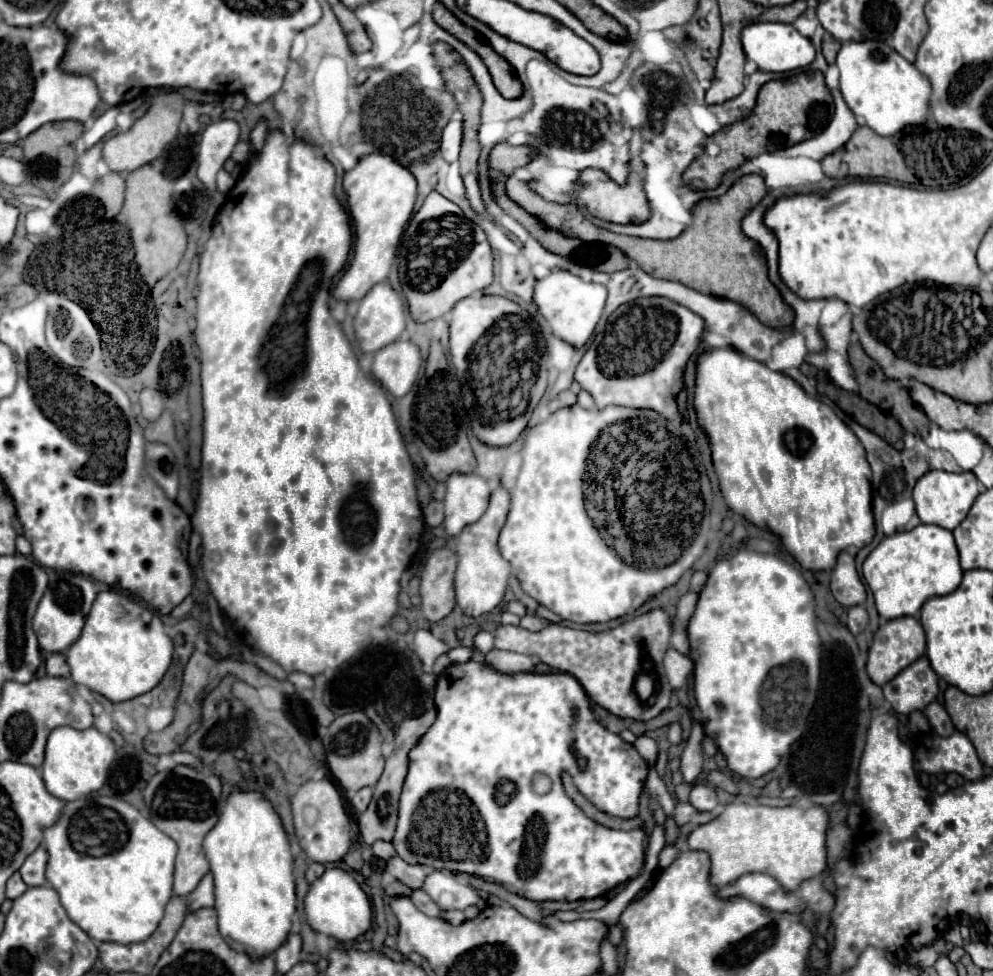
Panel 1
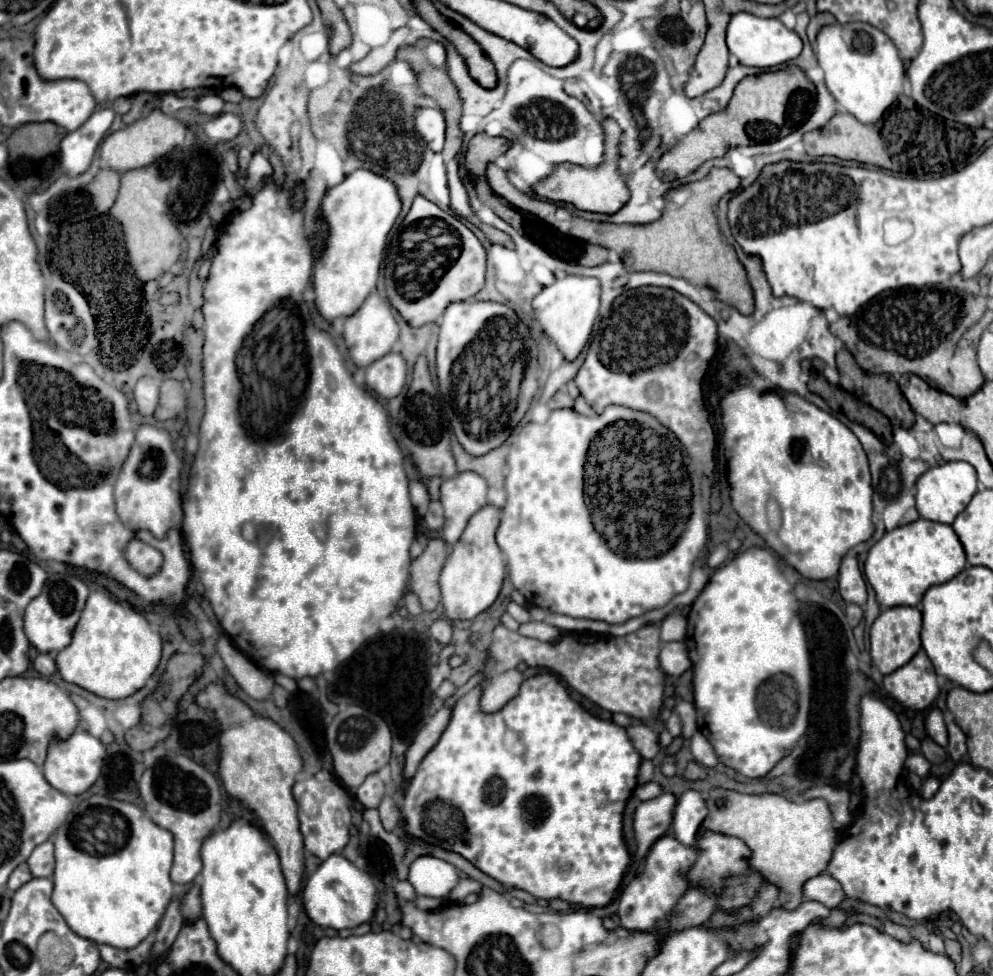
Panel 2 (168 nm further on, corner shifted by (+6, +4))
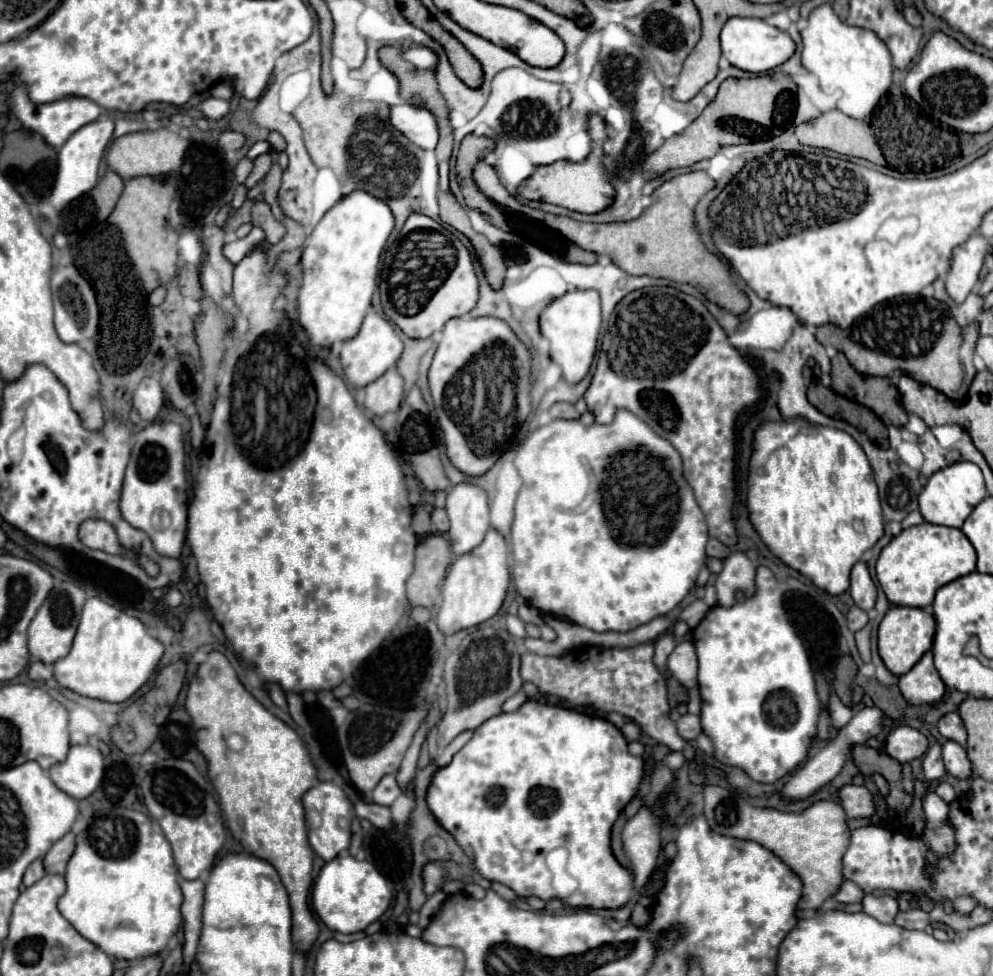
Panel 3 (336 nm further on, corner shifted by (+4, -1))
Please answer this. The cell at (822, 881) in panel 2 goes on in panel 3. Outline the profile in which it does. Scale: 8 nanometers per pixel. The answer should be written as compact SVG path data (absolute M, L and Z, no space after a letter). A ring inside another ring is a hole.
M842 881L838 893L834 895L838 903L860 903L862 897L864 897L862 889L858 889L858 885L854 885L852 881Z

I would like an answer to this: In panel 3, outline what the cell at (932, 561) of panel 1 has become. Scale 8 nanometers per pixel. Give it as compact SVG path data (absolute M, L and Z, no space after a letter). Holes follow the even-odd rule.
M920 523L896 535L876 561L876 577L890 605L898 607L930 607L936 589L964 577L976 569L976 553L968 537L960 529Z

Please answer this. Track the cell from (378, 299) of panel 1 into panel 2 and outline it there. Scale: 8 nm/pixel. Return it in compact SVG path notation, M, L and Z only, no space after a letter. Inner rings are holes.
M374 292L366 298L366 302L360 306L360 310L356 314L352 314L344 320L346 352L358 368L368 366L368 364L372 364L372 360L380 360L380 356L386 356L388 352L392 352L392 346L398 340L398 332L400 332L400 328L398 328L398 322L394 320L392 306Z

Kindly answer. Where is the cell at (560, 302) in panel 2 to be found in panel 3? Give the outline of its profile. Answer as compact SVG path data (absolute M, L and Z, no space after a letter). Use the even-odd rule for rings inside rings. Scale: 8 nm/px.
M576 289L576 291L570 291L554 299L540 317L540 331L550 341L550 357L554 363L560 365L562 377L568 383L578 383L580 379L584 379L584 375L588 373L594 361L598 333L600 333L600 295L598 291Z

